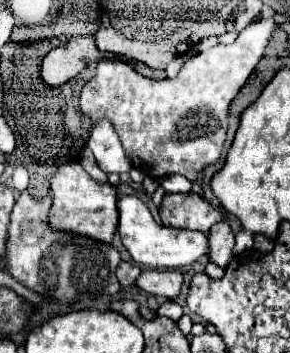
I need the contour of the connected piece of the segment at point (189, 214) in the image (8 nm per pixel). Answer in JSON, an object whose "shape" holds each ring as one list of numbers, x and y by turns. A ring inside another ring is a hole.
{"shape":[[174,193,164,195,164,203,160,207,160,219,166,227,182,227,196,229,208,235,214,223,224,221,224,215,218,213,208,201,204,201,196,193]]}

